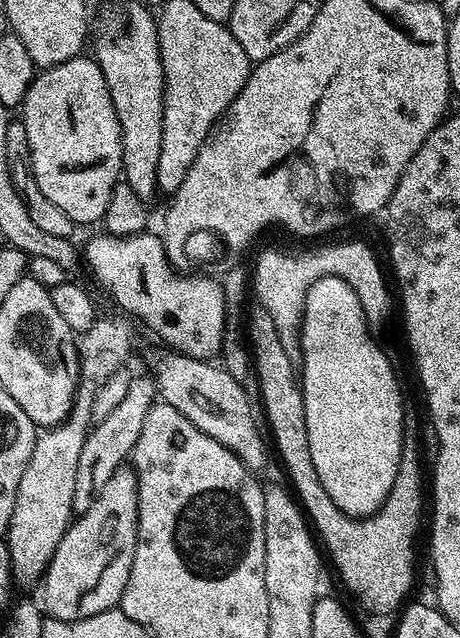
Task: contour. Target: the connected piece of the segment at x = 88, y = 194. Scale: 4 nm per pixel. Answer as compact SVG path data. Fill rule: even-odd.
M81 54L53 68L43 69L36 79L33 80L30 90L26 94L22 105L22 119L26 126L28 154L32 165L32 173L38 182L38 186L42 189L42 194L46 194L46 198L50 198L50 202L54 202L54 206L58 206L58 210L62 210L62 214L70 217L73 225L92 224L95 220L96 223L103 221L106 214L106 206L110 203L110 194L121 179L124 163L122 162L122 130L118 126L118 114L114 114L114 102L110 98L110 90L106 86L106 78L102 78L102 70L98 66L98 62L91 55Z

